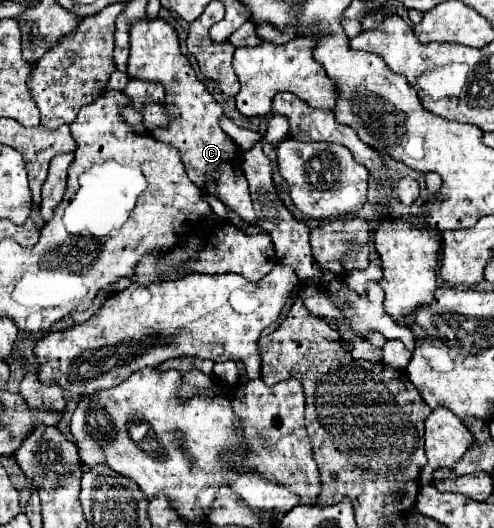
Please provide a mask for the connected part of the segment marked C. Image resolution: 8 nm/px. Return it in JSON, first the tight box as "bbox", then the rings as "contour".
{"bbox":[128,18,256,224],"contour":[[[142,18],[130,24],[130,64],[128,74],[140,80],[160,82],[166,88],[166,104],[180,110],[180,118],[170,116],[168,128],[156,128],[152,138],[158,142],[172,144],[182,158],[184,170],[190,180],[202,188],[208,196],[222,200],[228,208],[242,216],[244,222],[256,224],[248,182],[238,166],[238,150],[230,136],[220,128],[222,108],[206,90],[206,86],[196,78],[188,58],[180,52],[180,42],[174,28],[162,18]]]}

